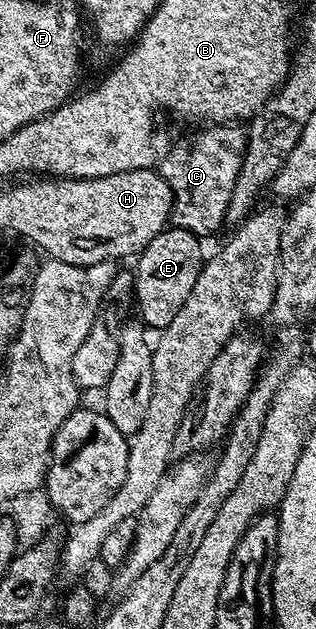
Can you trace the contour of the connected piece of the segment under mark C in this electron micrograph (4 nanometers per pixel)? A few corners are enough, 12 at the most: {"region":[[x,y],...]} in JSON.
{"region":[[208,125],[158,164],[171,222],[198,237],[225,226],[248,144]]}

